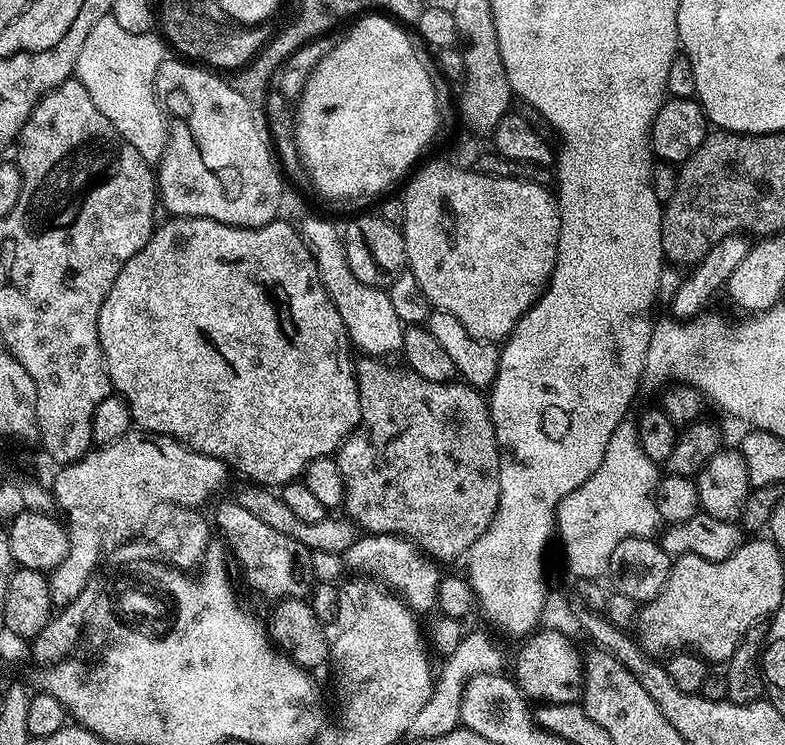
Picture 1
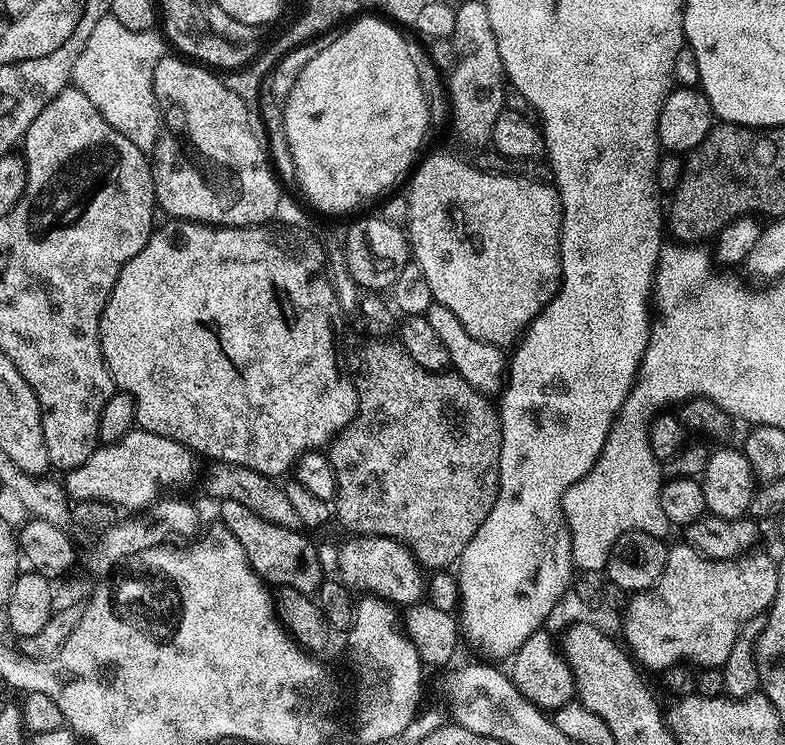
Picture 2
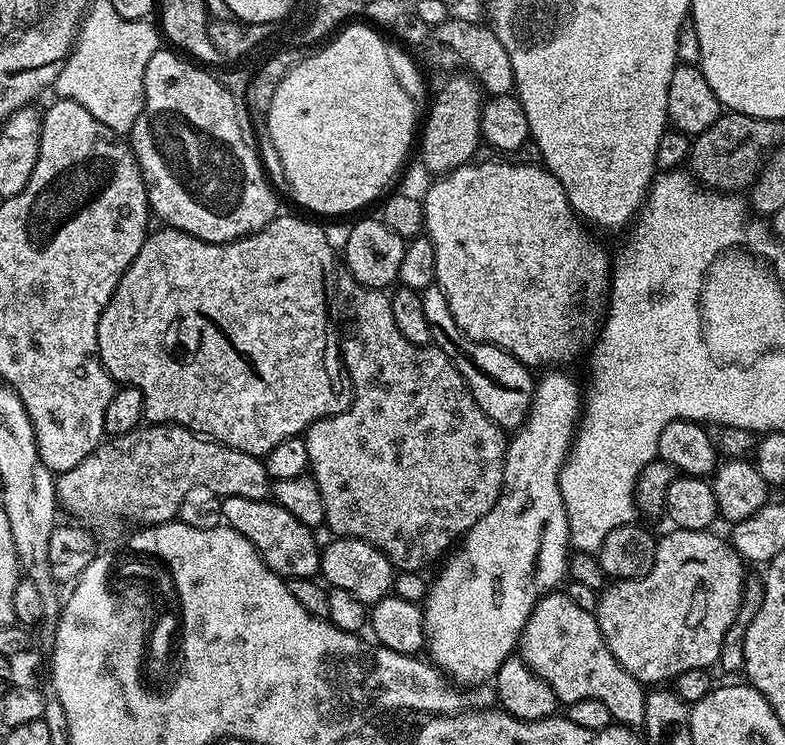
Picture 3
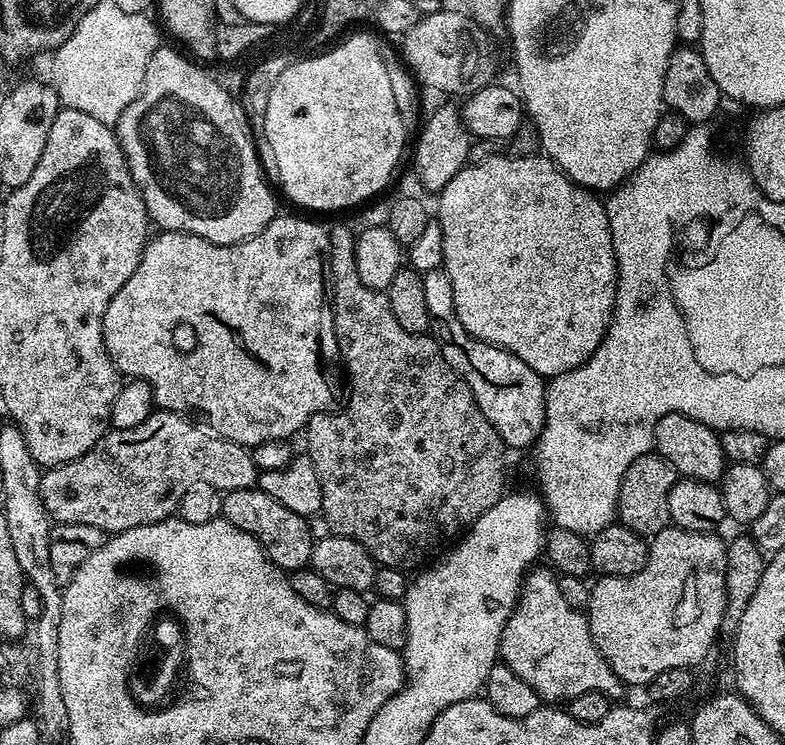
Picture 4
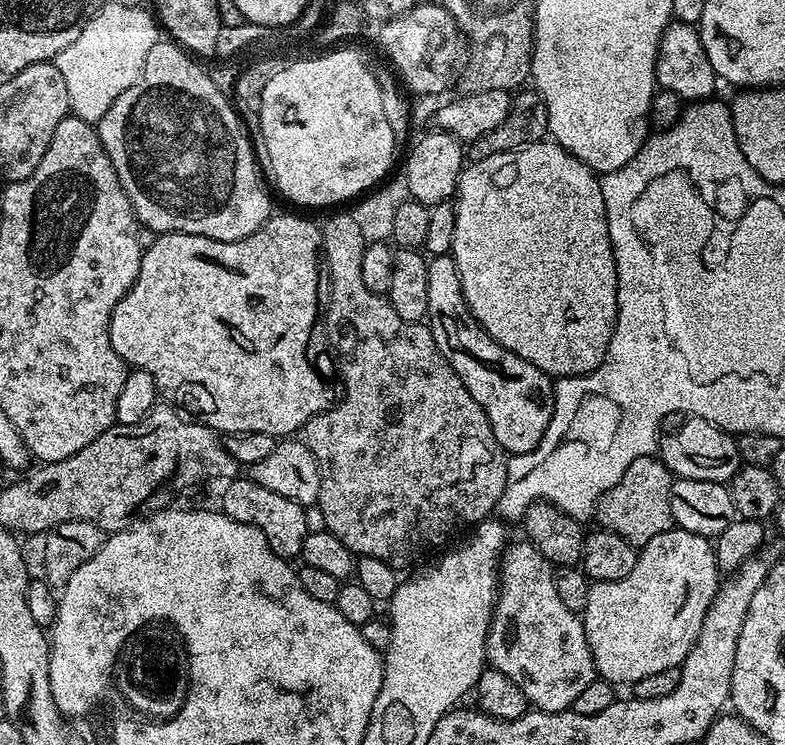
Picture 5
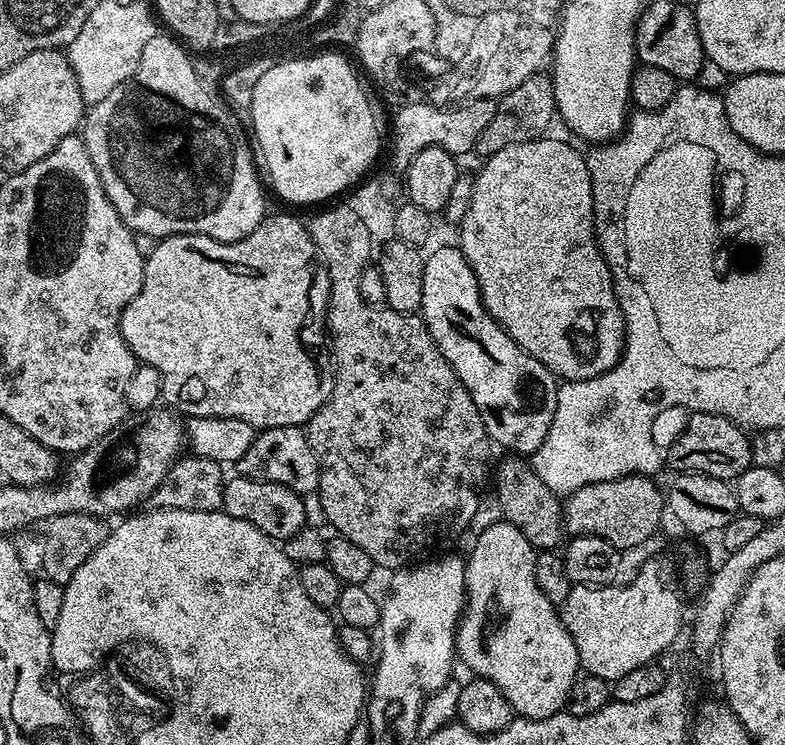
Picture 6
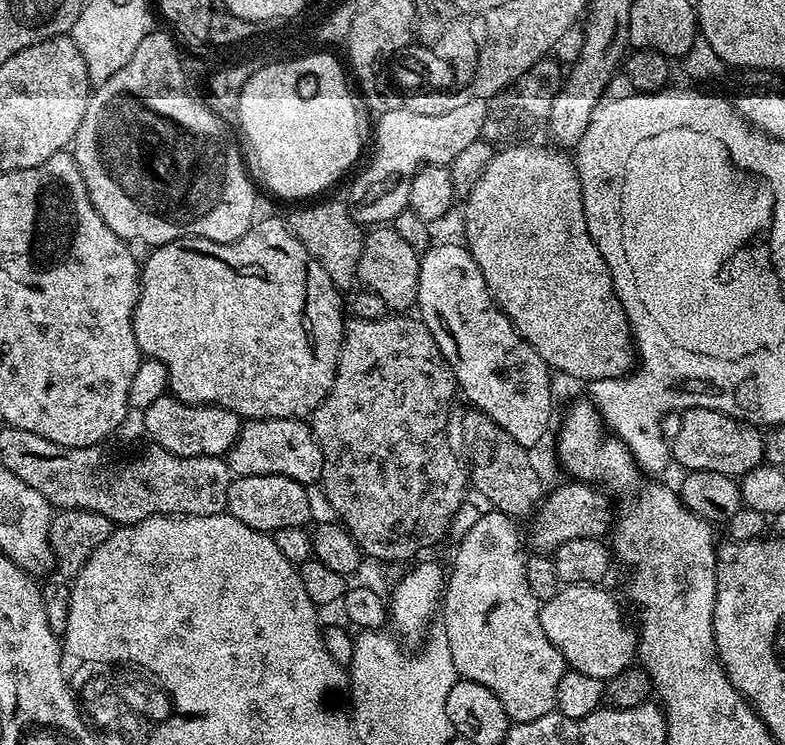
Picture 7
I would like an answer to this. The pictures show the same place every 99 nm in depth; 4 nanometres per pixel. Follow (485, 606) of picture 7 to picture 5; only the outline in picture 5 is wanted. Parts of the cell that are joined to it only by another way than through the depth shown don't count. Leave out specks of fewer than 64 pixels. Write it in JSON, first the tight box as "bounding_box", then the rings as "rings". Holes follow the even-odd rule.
{"bounding_box":[486,542,598,712],"rings":[[[512,542],[505,547],[498,565],[498,591],[496,593],[496,604],[492,608],[492,621],[488,627],[488,637],[486,638],[486,650],[488,651],[486,660],[491,667],[497,668],[502,674],[506,674],[506,678],[510,678],[510,682],[514,682],[514,686],[518,686],[518,690],[522,690],[522,694],[526,694],[528,703],[533,709],[542,712],[567,712],[571,709],[574,698],[578,698],[578,694],[582,694],[582,690],[586,690],[586,686],[590,686],[590,682],[597,679],[598,673],[594,666],[594,658],[590,654],[590,646],[586,642],[583,619],[577,613],[572,612],[562,602],[562,599],[558,598],[553,573],[553,565],[549,564],[548,559],[534,545],[527,542],[521,542],[521,544]]]}

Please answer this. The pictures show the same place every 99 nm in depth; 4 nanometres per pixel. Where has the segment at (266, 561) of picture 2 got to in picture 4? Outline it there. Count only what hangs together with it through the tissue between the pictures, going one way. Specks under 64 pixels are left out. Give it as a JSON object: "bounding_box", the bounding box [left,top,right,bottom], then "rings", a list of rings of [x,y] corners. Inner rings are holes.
{"bounding_box":[221,486,314,574],"rings":[[[259,486],[223,493],[221,513],[223,519],[256,539],[264,553],[276,565],[283,568],[285,573],[291,574],[299,568],[307,568],[311,565],[314,541],[310,536],[307,519],[294,514],[294,510],[286,510],[282,502],[274,502],[274,498],[270,498],[270,494],[263,492]]]}

